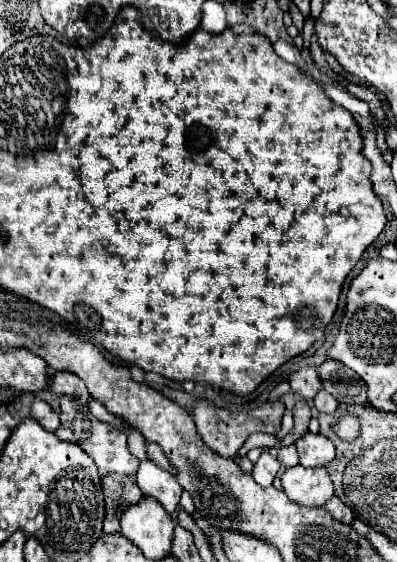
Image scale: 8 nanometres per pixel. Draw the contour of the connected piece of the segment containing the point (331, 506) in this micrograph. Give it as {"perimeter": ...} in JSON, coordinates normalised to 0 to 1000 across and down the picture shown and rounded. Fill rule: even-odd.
{"perimeter":[[[839,883],[839,886],[819,897],[819,907],[824,907],[849,929],[864,929],[864,932],[884,932],[884,929],[894,925],[889,907],[884,907],[874,897],[864,897],[849,883]]]}

